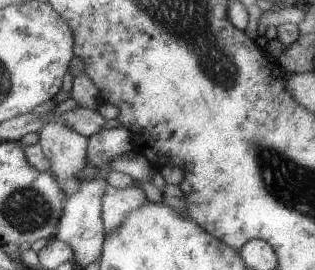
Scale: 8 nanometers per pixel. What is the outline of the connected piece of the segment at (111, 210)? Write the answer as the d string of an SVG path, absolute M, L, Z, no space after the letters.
M108 185L103 196L103 219L107 234L117 231L126 220L127 214L148 200L146 192L140 187L121 189Z

